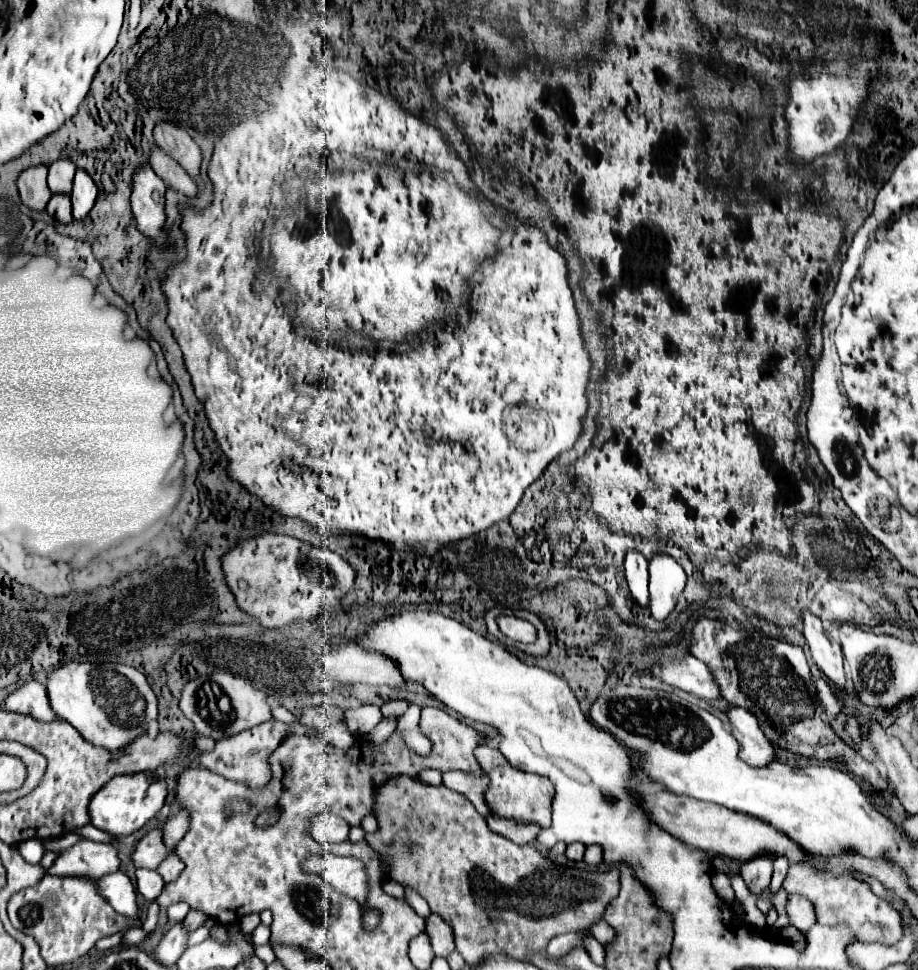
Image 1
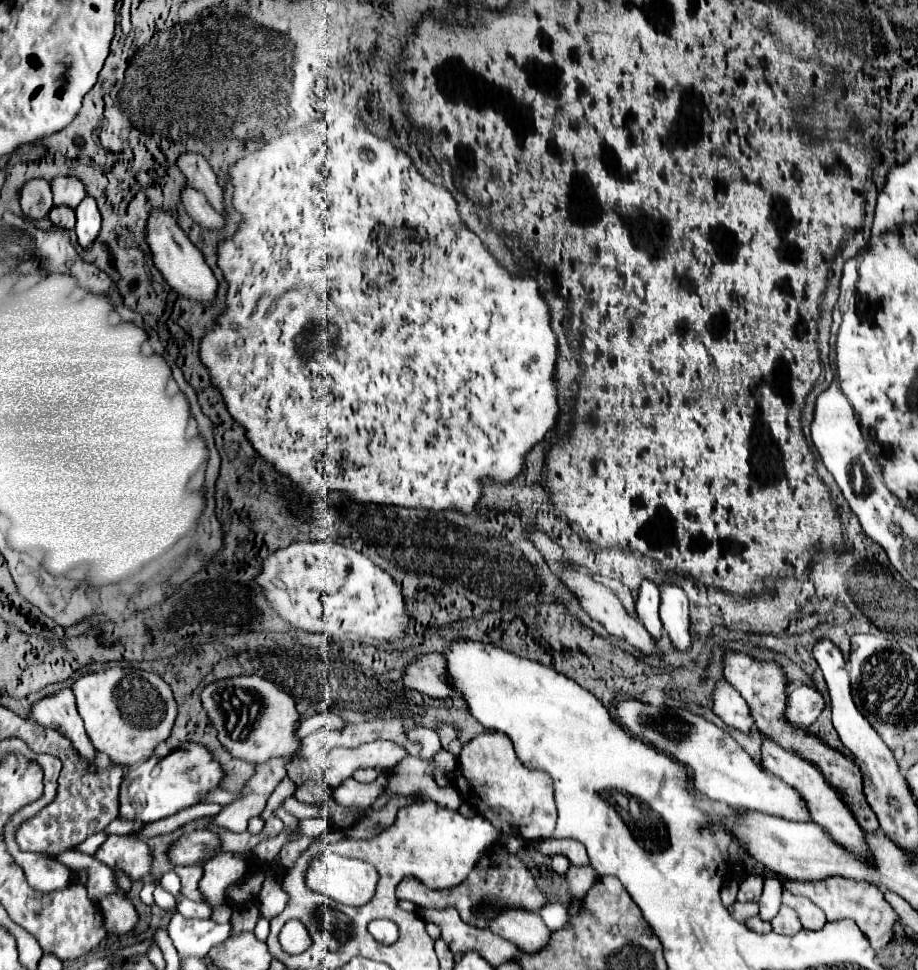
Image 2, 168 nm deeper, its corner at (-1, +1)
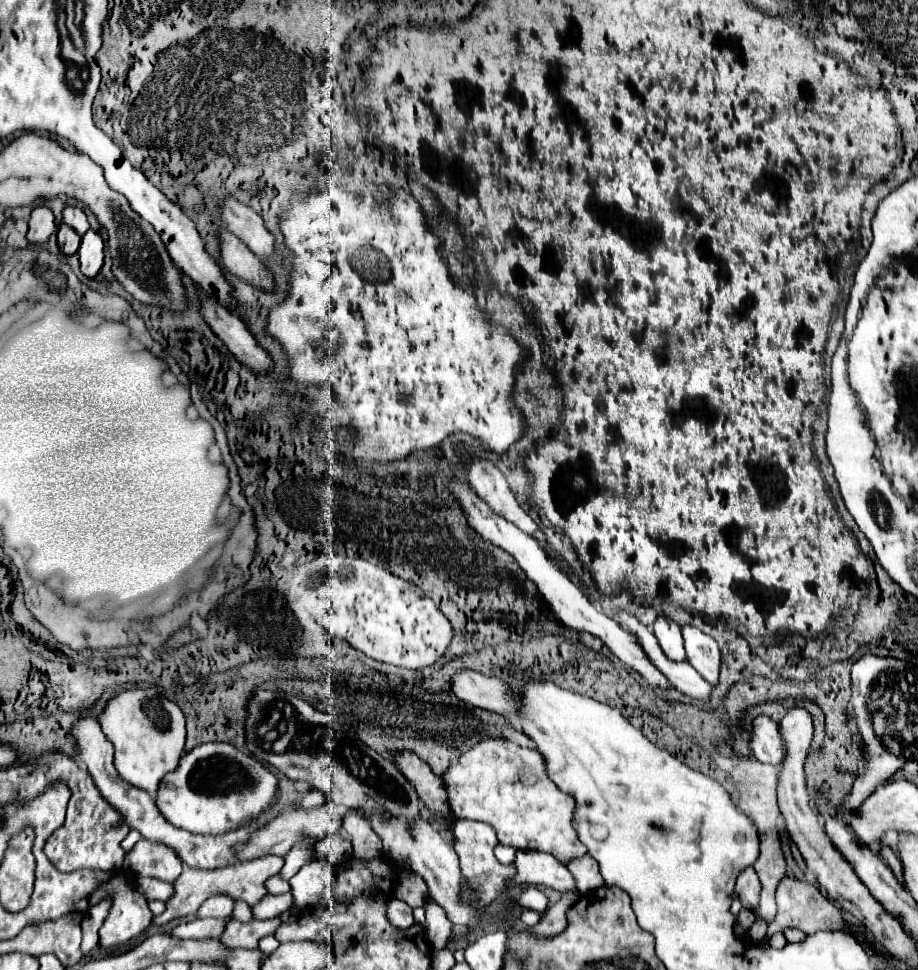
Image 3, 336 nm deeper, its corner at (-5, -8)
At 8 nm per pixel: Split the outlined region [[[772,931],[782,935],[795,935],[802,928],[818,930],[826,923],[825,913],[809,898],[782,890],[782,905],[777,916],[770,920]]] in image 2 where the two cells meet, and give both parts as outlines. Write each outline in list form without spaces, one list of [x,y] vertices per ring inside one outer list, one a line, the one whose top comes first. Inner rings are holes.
[[[784,889],[782,890],[782,905],[789,906],[794,910],[801,925],[807,930],[818,930],[826,923],[823,910],[802,895],[793,895]]]
[[[781,905],[777,916],[770,920],[772,931],[782,935],[795,935],[803,926],[797,914],[789,906]]]

